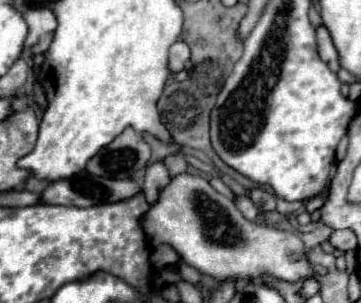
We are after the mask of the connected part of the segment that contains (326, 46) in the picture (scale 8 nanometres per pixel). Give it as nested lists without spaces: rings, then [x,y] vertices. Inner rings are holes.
[[[319,25],[317,29],[317,45],[319,45],[319,57],[335,71],[337,67],[333,65],[335,61],[333,61],[333,57],[331,57],[331,61],[329,61],[329,49],[333,49],[335,51],[335,47],[333,47],[333,41],[331,41],[331,35],[329,35],[329,31],[323,27],[323,25]]]

